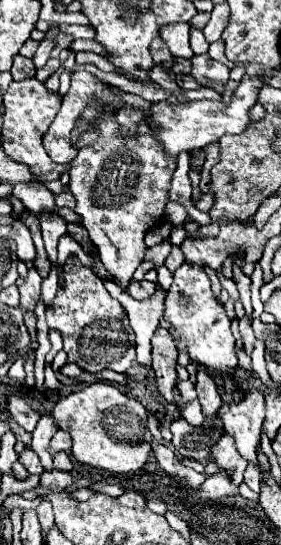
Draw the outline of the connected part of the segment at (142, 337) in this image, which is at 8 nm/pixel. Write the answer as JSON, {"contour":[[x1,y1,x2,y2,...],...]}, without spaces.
{"contour":[[103,280,104,286,112,297,118,299,130,319,130,327,136,333,136,359,142,365,150,365,150,339,164,315,164,289,158,287,158,291,152,297,139,301,122,291,111,280]]}

